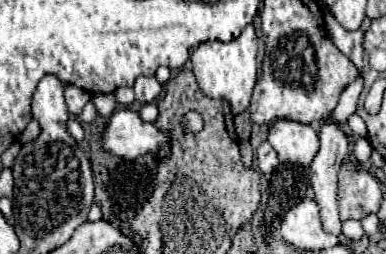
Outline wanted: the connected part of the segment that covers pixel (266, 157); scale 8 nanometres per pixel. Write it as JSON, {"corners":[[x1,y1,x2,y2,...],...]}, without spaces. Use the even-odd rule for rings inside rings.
{"corners":[[263,142,263,144,257,148,257,164,259,164,259,170,261,170,263,174,269,174,269,172,273,172,273,170,277,168,279,160,277,160,277,154,275,154,275,150,271,148,269,142]]}

